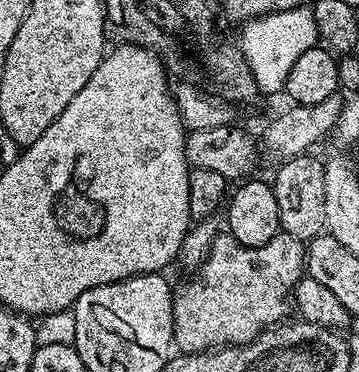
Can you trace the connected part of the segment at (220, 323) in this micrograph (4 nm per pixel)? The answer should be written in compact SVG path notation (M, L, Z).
M218 233L212 241L211 249L207 257L201 264L196 267L194 279L190 279L187 283L177 284L174 291L174 342L177 350L182 353L193 353L195 351L212 351L220 347L232 347L252 341L261 331L267 331L270 327L277 327L279 323L287 318L286 315L292 311L291 299L294 294L294 286L296 282L304 275L304 247L299 240L293 239L291 235L279 233L272 237L272 241L268 241L259 247L245 247L240 245L240 241L236 241L236 237L232 237L229 233Z

